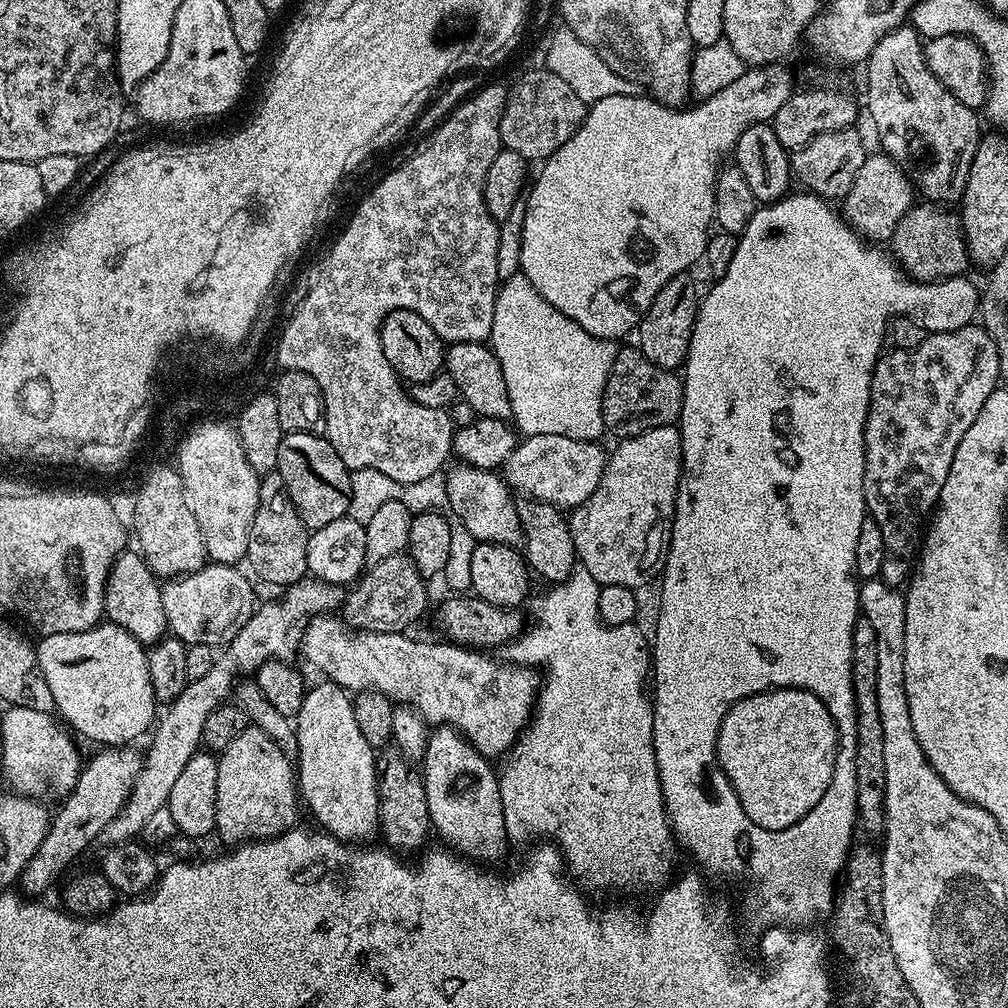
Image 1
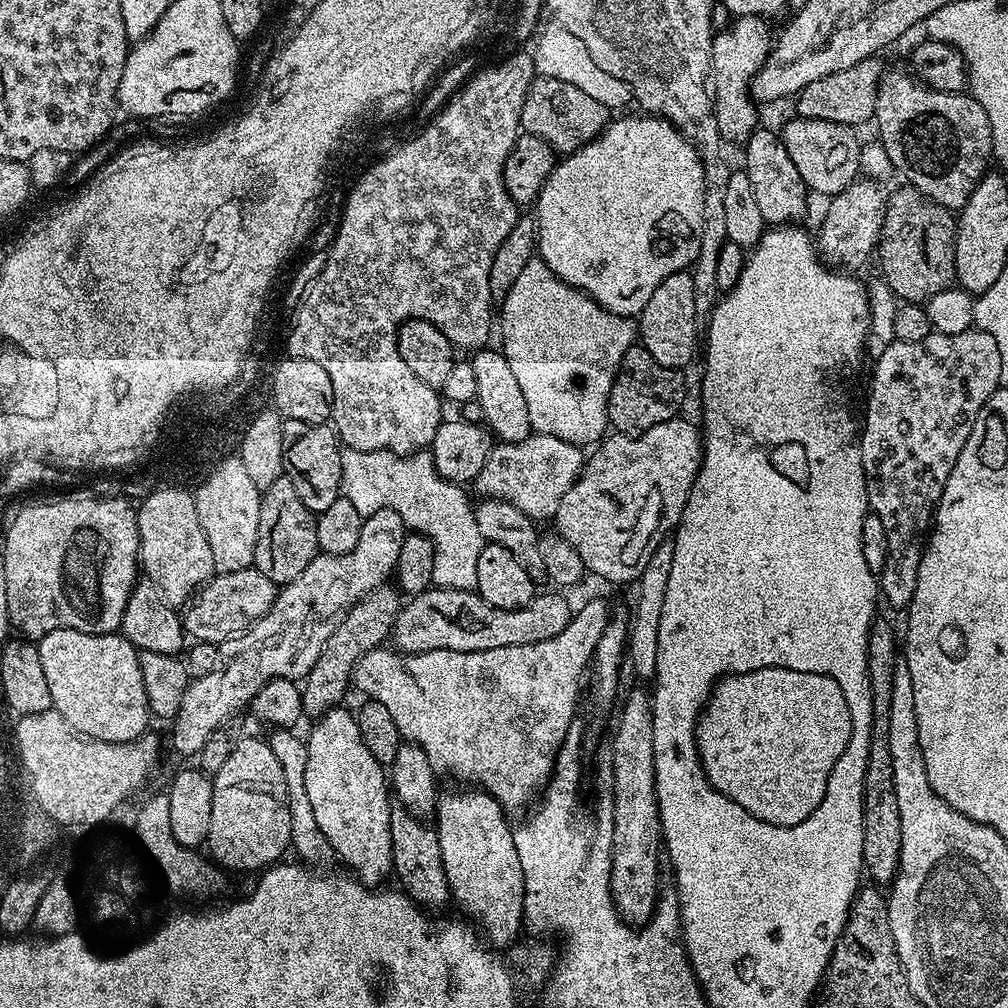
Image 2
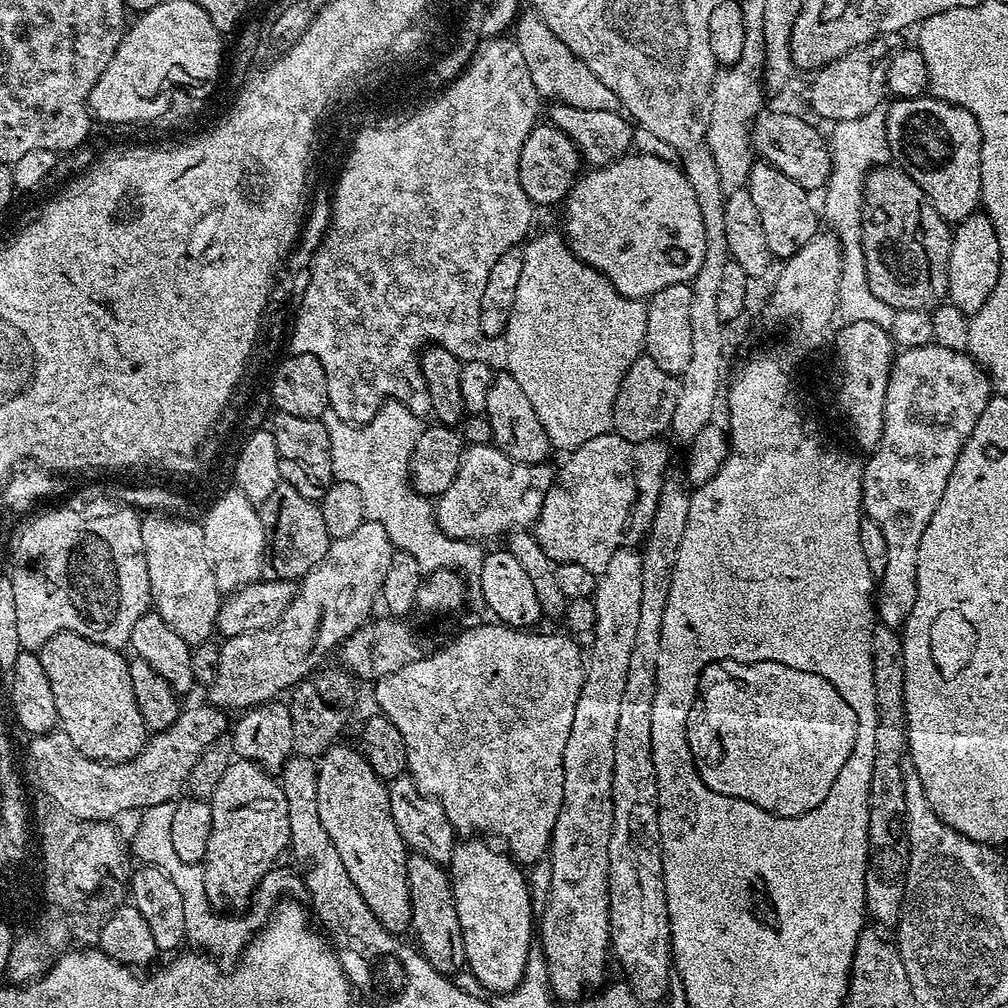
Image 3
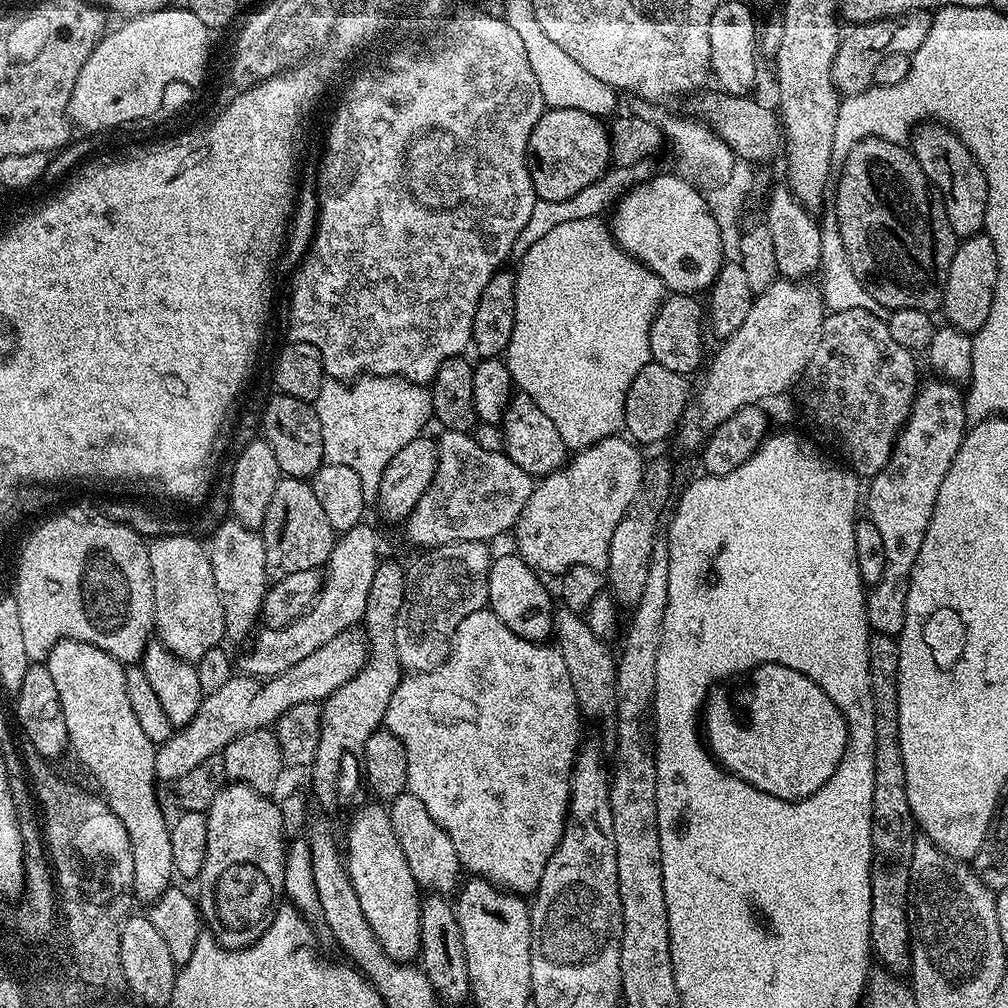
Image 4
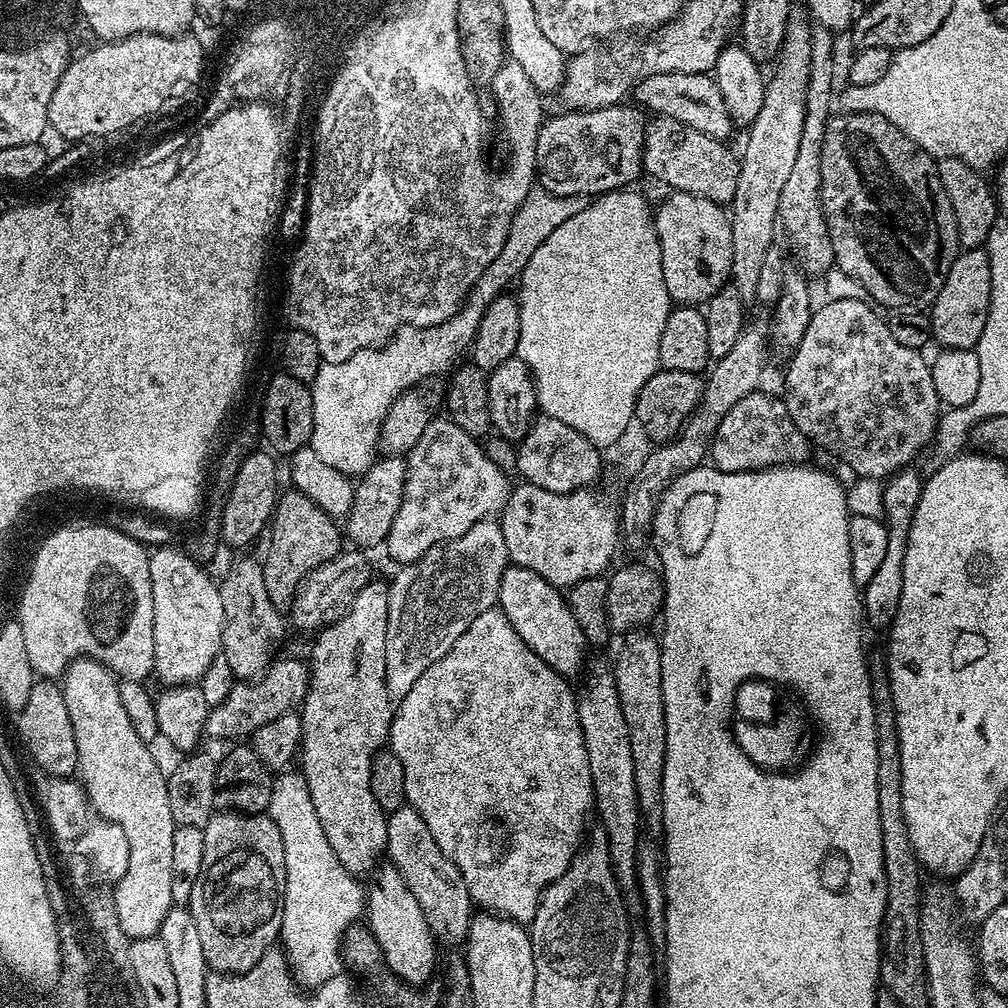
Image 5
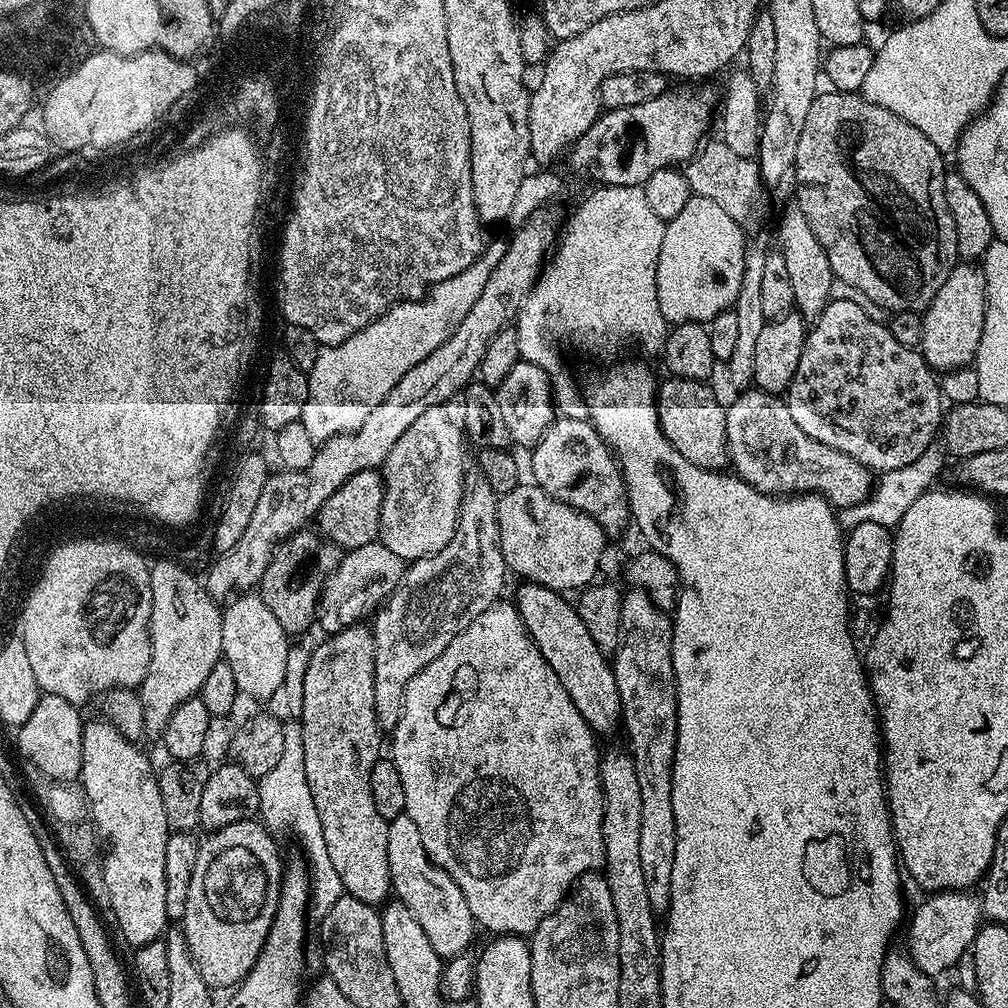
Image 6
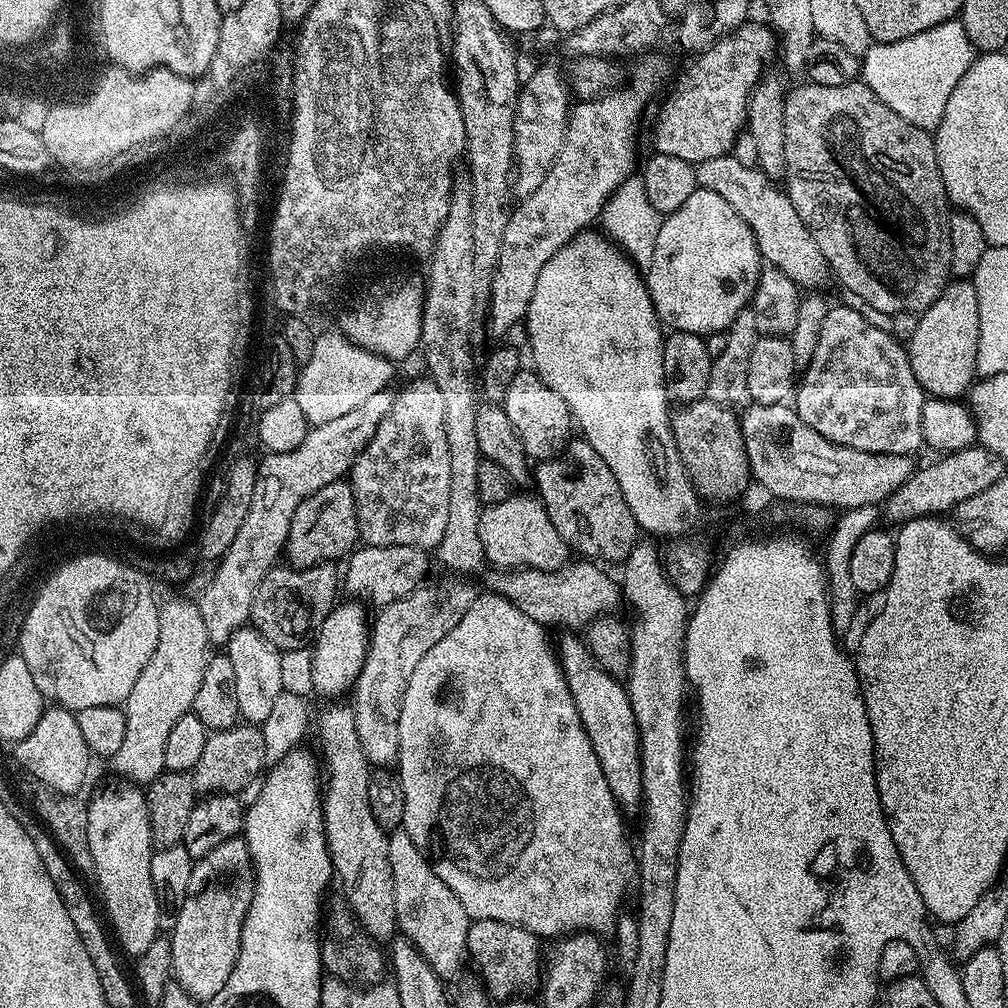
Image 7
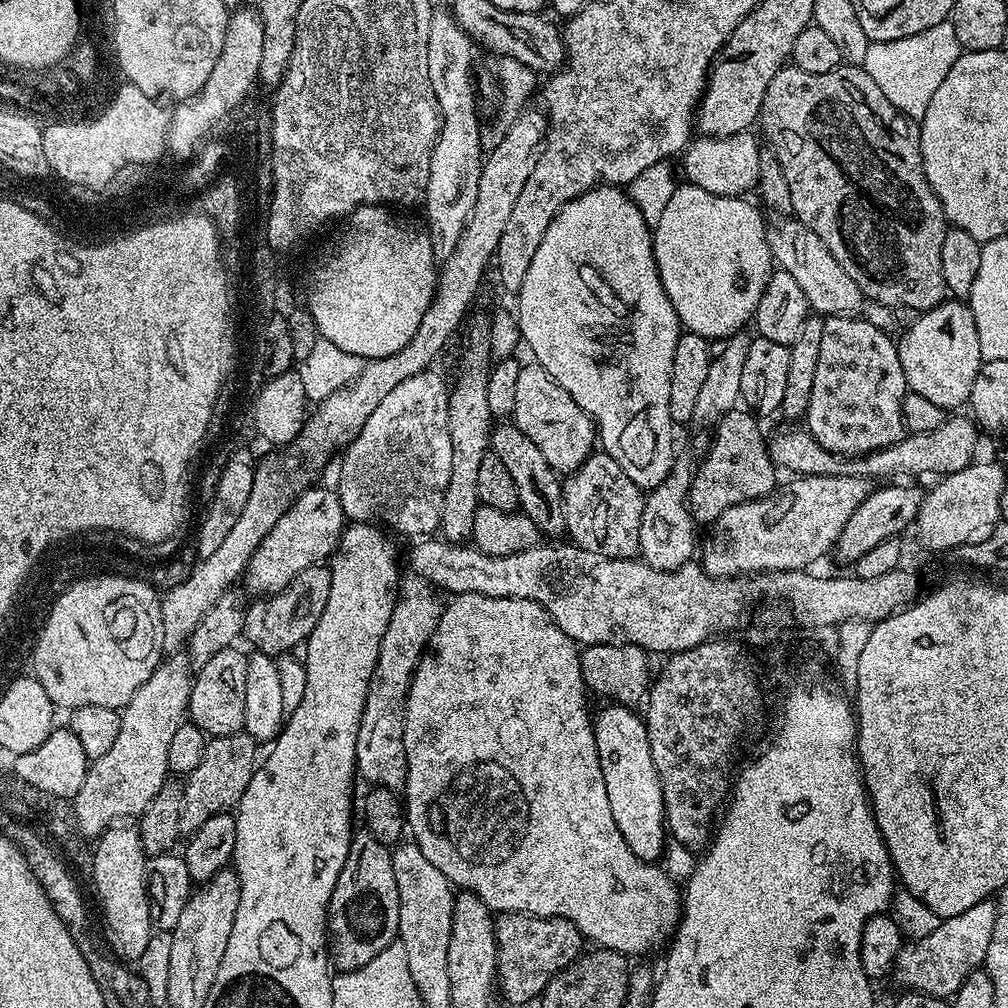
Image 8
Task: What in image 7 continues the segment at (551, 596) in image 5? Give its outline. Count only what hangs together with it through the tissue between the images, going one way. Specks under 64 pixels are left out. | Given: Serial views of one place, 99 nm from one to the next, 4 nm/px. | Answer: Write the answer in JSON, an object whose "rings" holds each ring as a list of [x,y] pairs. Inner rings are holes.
{"rings":[[[564,634],[560,644],[558,640],[558,655],[560,668],[568,682],[568,689],[574,698],[574,706],[578,706],[578,716],[582,718],[582,726],[590,738],[590,746],[594,746],[594,754],[598,754],[598,762],[602,762],[602,774],[606,774],[606,782],[614,794],[614,798],[621,805],[641,803],[644,786],[642,784],[642,770],[640,769],[640,734],[634,710],[630,706],[628,689],[617,677],[598,663],[594,654],[583,639],[576,634]]]}

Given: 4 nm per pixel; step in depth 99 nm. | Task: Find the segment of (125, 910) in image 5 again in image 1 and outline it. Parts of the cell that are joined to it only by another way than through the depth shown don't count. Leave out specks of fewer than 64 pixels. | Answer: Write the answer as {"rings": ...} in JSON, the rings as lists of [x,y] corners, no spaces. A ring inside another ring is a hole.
{"rings":[[[101,622],[90,630],[47,634],[41,640],[44,641],[36,644],[36,657],[46,678],[46,686],[50,686],[50,694],[54,694],[55,711],[60,712],[59,719],[77,737],[85,736],[96,746],[128,746],[153,727],[158,716],[158,701],[150,686],[150,670],[146,666],[148,654],[145,645],[130,633],[114,623]]]}

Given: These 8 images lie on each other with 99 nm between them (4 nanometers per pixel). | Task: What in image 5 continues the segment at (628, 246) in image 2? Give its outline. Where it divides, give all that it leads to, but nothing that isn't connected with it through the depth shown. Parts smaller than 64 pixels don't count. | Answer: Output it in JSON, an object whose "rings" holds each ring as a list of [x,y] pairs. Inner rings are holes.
{"rings":[[[673,191],[655,209],[660,235],[662,274],[670,298],[680,306],[703,305],[722,290],[732,274],[732,222],[729,213],[713,200]]]}

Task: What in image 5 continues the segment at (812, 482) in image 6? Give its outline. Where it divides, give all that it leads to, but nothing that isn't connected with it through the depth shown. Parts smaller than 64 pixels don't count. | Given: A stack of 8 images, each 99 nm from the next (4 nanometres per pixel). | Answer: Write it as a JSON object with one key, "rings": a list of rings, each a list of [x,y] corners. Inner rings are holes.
{"rings":[[[757,390],[742,398],[729,410],[716,427],[716,434],[710,441],[710,460],[723,472],[758,472],[761,468],[774,468],[782,464],[803,464],[809,459],[810,442],[797,430],[783,399],[767,396],[764,390]]]}

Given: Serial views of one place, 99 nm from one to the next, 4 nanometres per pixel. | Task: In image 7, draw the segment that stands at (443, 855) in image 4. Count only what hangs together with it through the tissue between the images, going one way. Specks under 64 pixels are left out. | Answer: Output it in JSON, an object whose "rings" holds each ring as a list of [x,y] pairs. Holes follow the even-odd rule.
{"rings":[[[403,830],[389,835],[390,866],[394,874],[394,910],[399,931],[405,939],[418,946],[426,962],[440,979],[451,982],[460,972],[468,951],[468,925],[470,918],[454,895],[454,890],[434,874],[432,865],[418,850],[414,838]]]}

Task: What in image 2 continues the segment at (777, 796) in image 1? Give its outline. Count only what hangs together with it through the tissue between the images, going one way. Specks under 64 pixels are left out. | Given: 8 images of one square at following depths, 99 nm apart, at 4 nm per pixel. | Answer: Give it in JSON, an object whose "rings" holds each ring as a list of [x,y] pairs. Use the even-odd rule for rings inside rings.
{"rings":[[[763,667],[762,670],[732,673],[730,676],[721,677],[713,688],[704,711],[701,712],[694,735],[704,776],[710,781],[712,788],[736,802],[738,806],[742,806],[747,813],[753,814],[759,821],[764,821],[768,825],[777,825],[779,828],[789,828],[792,825],[800,825],[821,804],[822,798],[825,797],[829,776],[838,758],[845,752],[852,730],[852,709],[843,697],[842,688],[832,678],[786,670],[784,667]]]}

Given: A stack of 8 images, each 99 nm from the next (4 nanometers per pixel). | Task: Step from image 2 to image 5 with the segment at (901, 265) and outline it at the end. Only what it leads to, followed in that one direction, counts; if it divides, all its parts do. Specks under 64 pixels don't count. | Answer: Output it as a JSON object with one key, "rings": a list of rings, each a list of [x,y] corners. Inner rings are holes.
{"rings":[[[873,112],[836,114],[828,121],[828,129],[824,135],[824,145],[822,146],[820,205],[826,214],[826,226],[830,226],[830,242],[834,242],[835,267],[840,268],[850,278],[854,278],[860,283],[860,285],[872,295],[873,301],[875,301],[881,309],[931,309],[932,304],[942,290],[942,286],[946,282],[946,274],[950,274],[950,266],[954,266],[957,256],[959,256],[962,251],[952,203],[950,202],[950,198],[946,198],[946,190],[938,178],[936,165],[937,161],[929,152],[919,148],[906,134],[902,134],[902,130],[898,130],[898,126],[894,126],[886,118],[882,118],[878,114],[874,114]]]}

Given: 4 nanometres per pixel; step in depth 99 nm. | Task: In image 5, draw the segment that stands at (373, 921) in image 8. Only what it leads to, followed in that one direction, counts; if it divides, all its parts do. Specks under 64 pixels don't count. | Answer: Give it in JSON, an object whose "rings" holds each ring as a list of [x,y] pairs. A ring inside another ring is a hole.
{"rings":[[[373,578],[366,586],[362,586],[362,590],[358,590],[354,602],[340,619],[315,633],[308,693],[298,712],[302,722],[298,764],[306,778],[314,810],[318,813],[318,822],[322,822],[322,830],[326,830],[326,842],[330,842],[334,854],[338,854],[342,866],[346,866],[346,870],[357,878],[363,877],[363,872],[371,873],[381,863],[388,847],[388,818],[378,802],[374,802],[374,790],[370,790],[370,766],[373,756],[385,747],[394,715],[394,700],[389,693],[386,678],[389,606],[388,584]]]}

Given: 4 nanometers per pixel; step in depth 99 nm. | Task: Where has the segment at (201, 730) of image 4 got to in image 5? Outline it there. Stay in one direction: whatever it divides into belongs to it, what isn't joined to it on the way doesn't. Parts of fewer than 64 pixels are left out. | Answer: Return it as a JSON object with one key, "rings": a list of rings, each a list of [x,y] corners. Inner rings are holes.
{"rings":[[[273,659],[268,668],[255,680],[238,682],[226,694],[226,702],[215,705],[208,714],[207,735],[251,737],[266,722],[274,722],[282,714],[293,711],[303,705],[304,696],[308,693],[310,668],[300,660]],[[296,704],[296,705],[295,705]]]}

